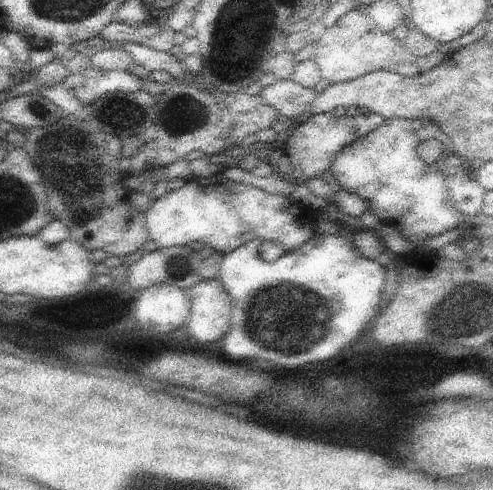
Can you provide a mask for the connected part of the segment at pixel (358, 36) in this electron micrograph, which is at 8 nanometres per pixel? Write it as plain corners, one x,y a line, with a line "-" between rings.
363,10
347,12
335,26
323,30
317,38
311,40
311,44
307,44
305,48
295,52
297,64
305,62
305,60
315,62
321,80
327,80
329,86
341,84
341,82
351,82
351,80
357,80
365,74
379,72
379,70
391,72
397,76
415,76
419,72
427,72
431,68
435,68
443,58
447,58
447,54
443,50
435,50
433,54
429,54
425,58
411,56
403,48
403,42
393,38
393,34
379,30
371,22
369,14

